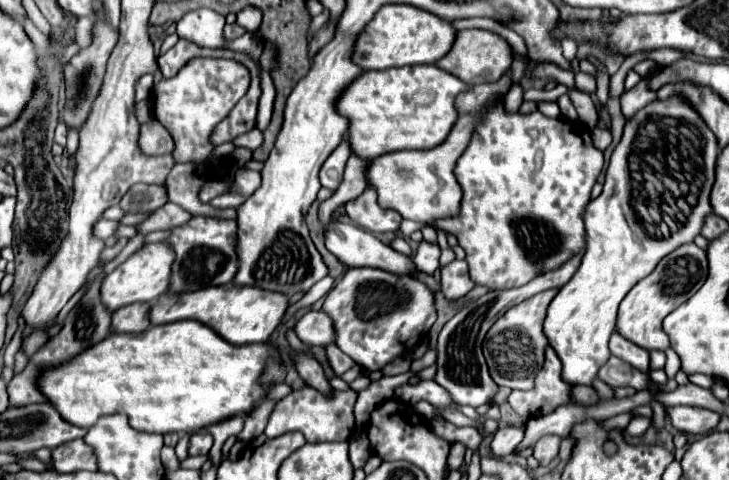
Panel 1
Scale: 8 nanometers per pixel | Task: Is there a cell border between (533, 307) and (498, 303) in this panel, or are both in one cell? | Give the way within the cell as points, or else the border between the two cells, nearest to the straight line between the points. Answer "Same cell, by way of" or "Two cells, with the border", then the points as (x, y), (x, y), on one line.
Two cells, with the border (495, 323), (512, 306), (520, 304), (520, 302), (528, 300), (528, 298), (532, 298), (532, 296), (544, 291)

